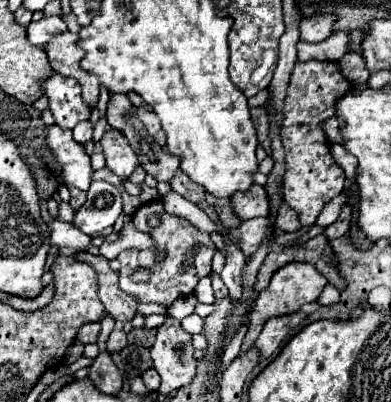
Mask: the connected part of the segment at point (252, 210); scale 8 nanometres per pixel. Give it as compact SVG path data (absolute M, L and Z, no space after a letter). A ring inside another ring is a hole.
M253 185L245 193L237 193L231 201L233 211L239 215L241 221L253 219L253 217L269 217L271 215L271 205L269 205L269 195L265 187Z

